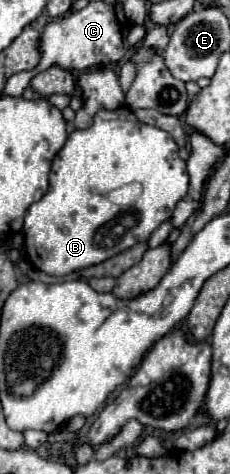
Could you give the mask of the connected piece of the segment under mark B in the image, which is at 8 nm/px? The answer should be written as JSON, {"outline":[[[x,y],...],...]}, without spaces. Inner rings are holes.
{"outline":[[[121,106],[121,108],[111,110],[111,112],[107,112],[107,110],[97,112],[97,114],[95,114],[95,122],[91,124],[91,128],[87,128],[87,130],[73,130],[73,132],[69,134],[65,146],[63,146],[63,148],[59,150],[59,154],[53,158],[53,166],[51,166],[51,174],[49,174],[49,190],[47,190],[47,194],[45,194],[39,202],[33,202],[33,204],[29,206],[29,210],[27,210],[27,214],[25,214],[25,226],[23,226],[23,232],[25,232],[27,258],[29,258],[29,262],[31,262],[37,270],[43,270],[45,274],[51,274],[51,276],[65,276],[65,274],[71,274],[71,272],[89,268],[89,266],[93,266],[93,264],[101,264],[101,262],[105,262],[105,260],[117,256],[119,252],[123,252],[123,250],[135,246],[137,242],[147,242],[149,236],[153,234],[153,230],[157,230],[165,220],[171,218],[171,214],[173,214],[177,202],[187,194],[187,184],[189,184],[189,176],[187,176],[187,170],[185,170],[185,162],[177,156],[177,144],[175,144],[175,140],[173,140],[165,130],[155,128],[155,126],[147,126],[147,124],[139,122],[139,120],[135,118],[135,114],[133,114],[127,106]],[[125,214],[135,214],[137,224],[133,226],[133,230],[123,228],[123,224],[121,224],[121,216],[125,216]]]}

